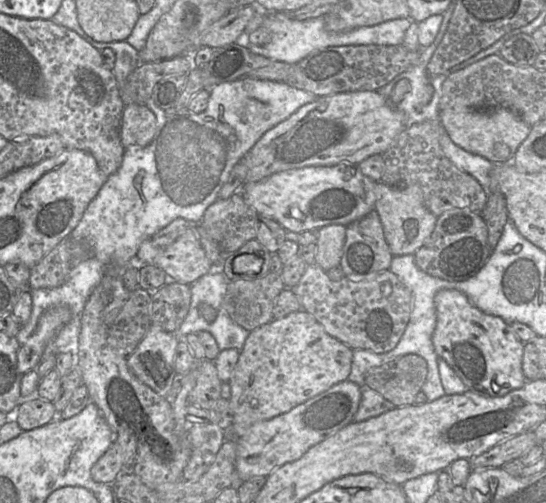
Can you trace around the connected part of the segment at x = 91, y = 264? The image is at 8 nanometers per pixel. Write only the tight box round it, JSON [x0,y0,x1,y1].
[16,77,317,360]

